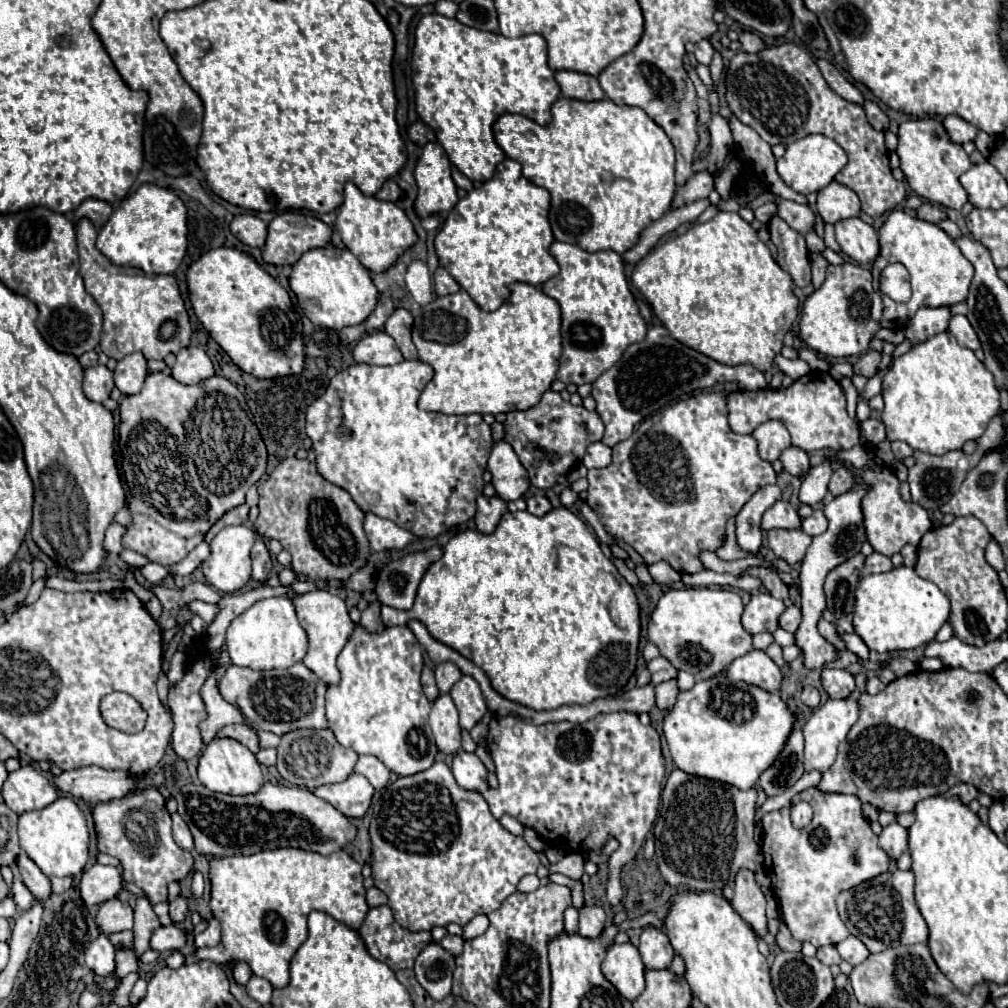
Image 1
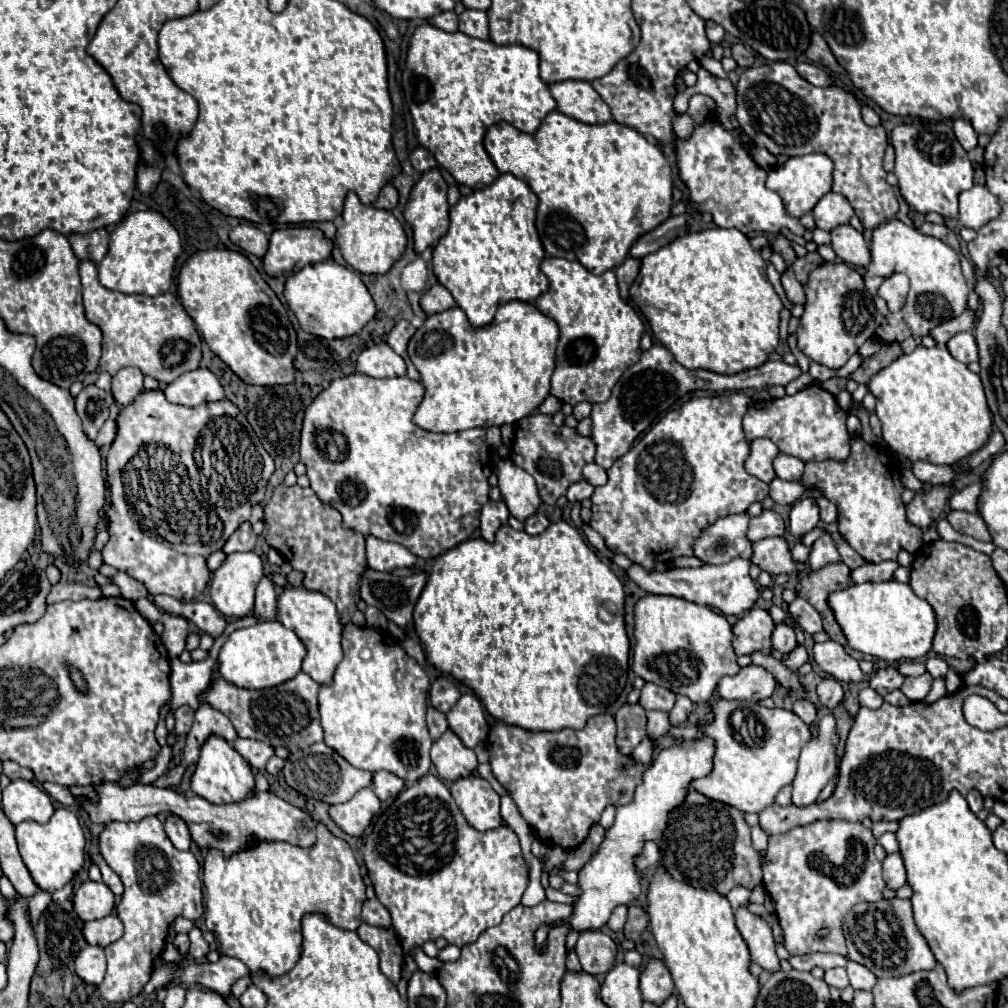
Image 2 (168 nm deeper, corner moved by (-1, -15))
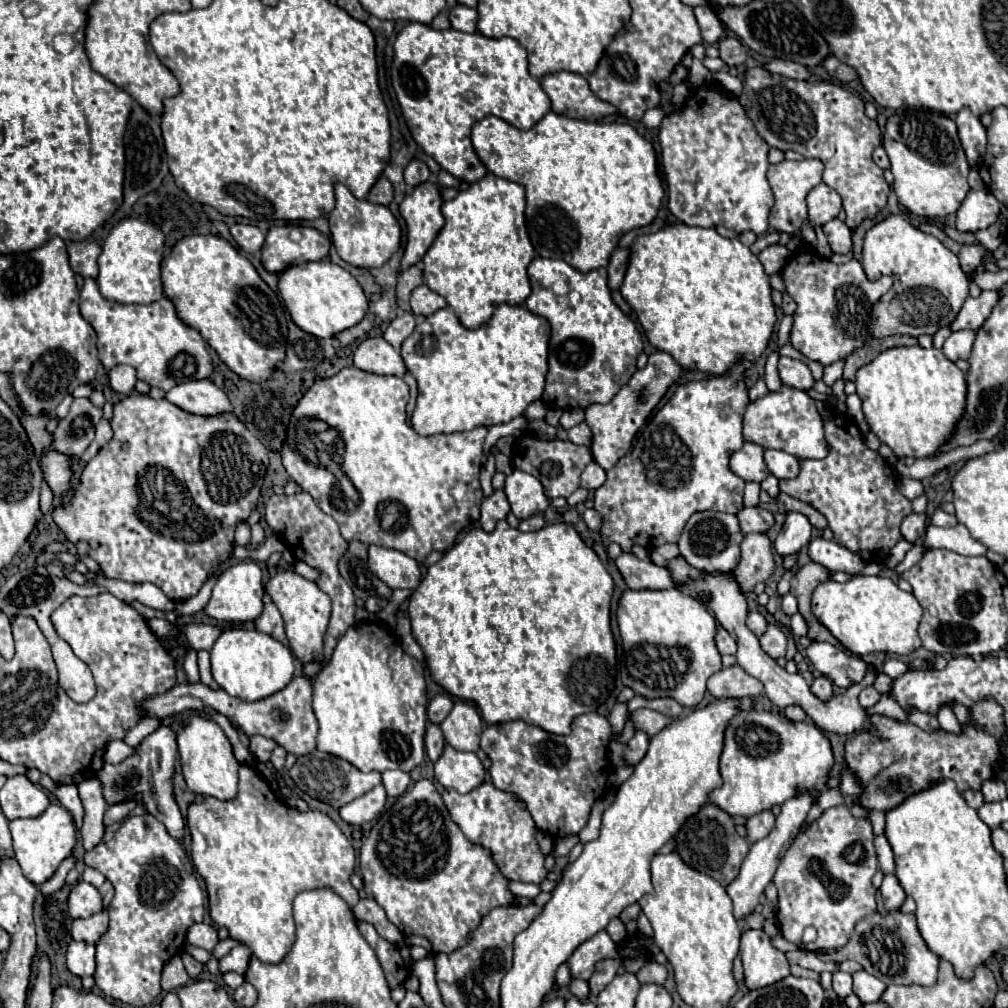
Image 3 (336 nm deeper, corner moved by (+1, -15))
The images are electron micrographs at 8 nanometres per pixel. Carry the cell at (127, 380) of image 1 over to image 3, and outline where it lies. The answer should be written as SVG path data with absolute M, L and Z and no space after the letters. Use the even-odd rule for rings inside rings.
M113 366L109 370L109 386L119 394L131 394L137 382L137 374L133 366Z

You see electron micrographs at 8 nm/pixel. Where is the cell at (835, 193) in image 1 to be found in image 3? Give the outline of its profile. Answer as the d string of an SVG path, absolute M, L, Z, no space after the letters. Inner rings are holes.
M821 182L807 194L807 206L809 206L809 220L821 226L839 214L841 196Z

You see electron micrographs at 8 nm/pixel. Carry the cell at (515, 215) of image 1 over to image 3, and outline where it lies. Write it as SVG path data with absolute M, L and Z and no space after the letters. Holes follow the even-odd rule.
M487 172L441 206L445 226L423 256L425 284L443 296L465 328L485 324L495 306L523 304L531 294L527 266L535 256L525 228L525 188Z

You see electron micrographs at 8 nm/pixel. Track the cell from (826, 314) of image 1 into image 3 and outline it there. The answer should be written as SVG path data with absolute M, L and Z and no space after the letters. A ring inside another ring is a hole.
M793 254L787 262L787 266L781 270L781 280L787 286L787 294L795 300L797 312L793 314L793 328L791 328L791 344L795 350L799 350L805 358L817 360L823 366L829 366L837 360L847 358L853 350L861 348L867 338L871 338L871 308L873 302L879 300L887 292L887 284L891 284L889 276L883 276L875 282L871 282L861 264L857 260L851 260L847 264L833 264L827 258L819 258L819 254Z

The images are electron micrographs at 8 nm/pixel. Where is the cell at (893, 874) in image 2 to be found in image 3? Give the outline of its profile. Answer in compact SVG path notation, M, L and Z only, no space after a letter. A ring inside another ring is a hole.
M889 874L889 876L883 878L883 884L881 884L879 892L883 896L885 910L889 910L889 912L897 912L901 908L901 904L905 902L905 898L907 898L895 874Z

